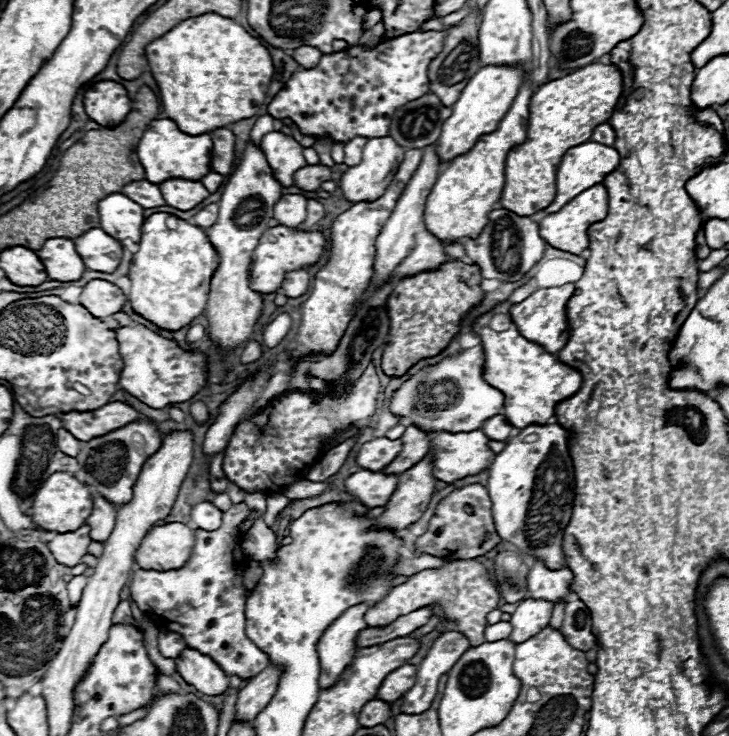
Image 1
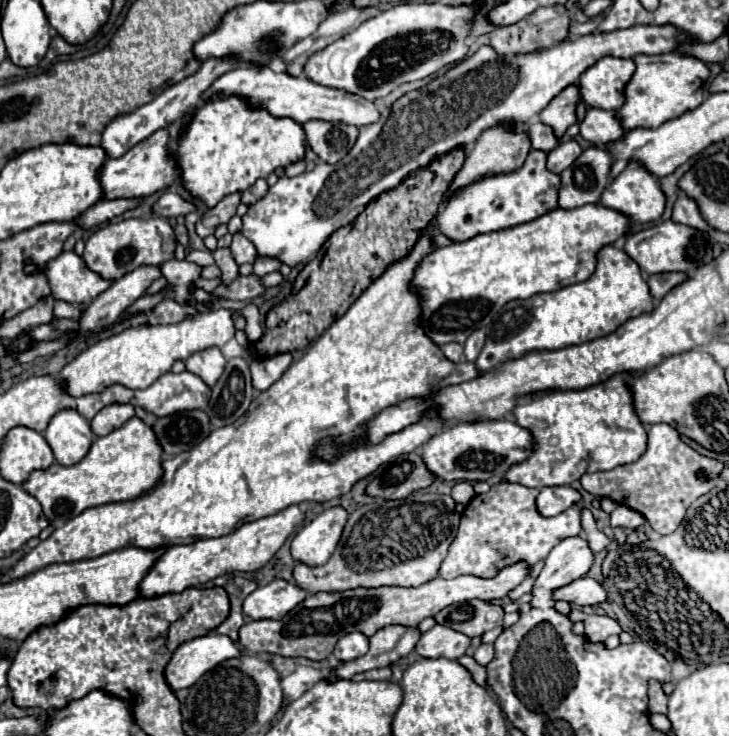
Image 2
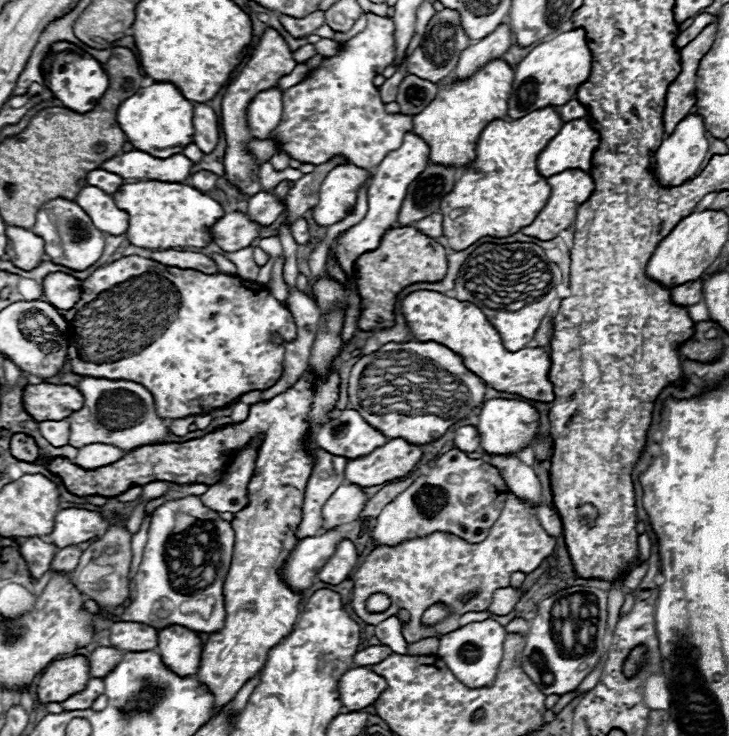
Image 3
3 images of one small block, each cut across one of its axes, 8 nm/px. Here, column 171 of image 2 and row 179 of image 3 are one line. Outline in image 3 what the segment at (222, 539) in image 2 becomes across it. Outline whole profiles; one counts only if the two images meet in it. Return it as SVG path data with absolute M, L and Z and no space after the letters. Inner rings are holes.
M564 170L560 174L554 174L548 178L550 184L550 198L546 202L546 206L540 210L540 214L534 218L532 224L524 226L520 232L538 240L552 240L556 238L562 230L566 230L574 218L576 218L576 210L580 204L584 204L592 192L594 192L594 180L590 174L582 172L582 170Z

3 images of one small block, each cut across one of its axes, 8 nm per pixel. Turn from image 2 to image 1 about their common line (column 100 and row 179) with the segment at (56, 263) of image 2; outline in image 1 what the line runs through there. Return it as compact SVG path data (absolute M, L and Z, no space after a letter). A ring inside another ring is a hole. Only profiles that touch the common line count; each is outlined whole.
M268 132L262 138L262 152L272 166L274 178L282 186L294 184L294 172L300 170L300 166L306 166L306 160L302 156L302 144L296 142L292 136L286 136L282 132Z

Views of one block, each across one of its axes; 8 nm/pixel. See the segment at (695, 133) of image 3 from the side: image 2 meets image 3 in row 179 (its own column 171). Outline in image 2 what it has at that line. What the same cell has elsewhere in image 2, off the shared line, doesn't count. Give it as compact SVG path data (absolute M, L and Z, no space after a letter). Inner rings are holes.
M212 632L208 636L184 642L172 654L164 676L172 692L178 692L182 688L190 688L210 668L236 656L240 656L238 644L228 636Z

